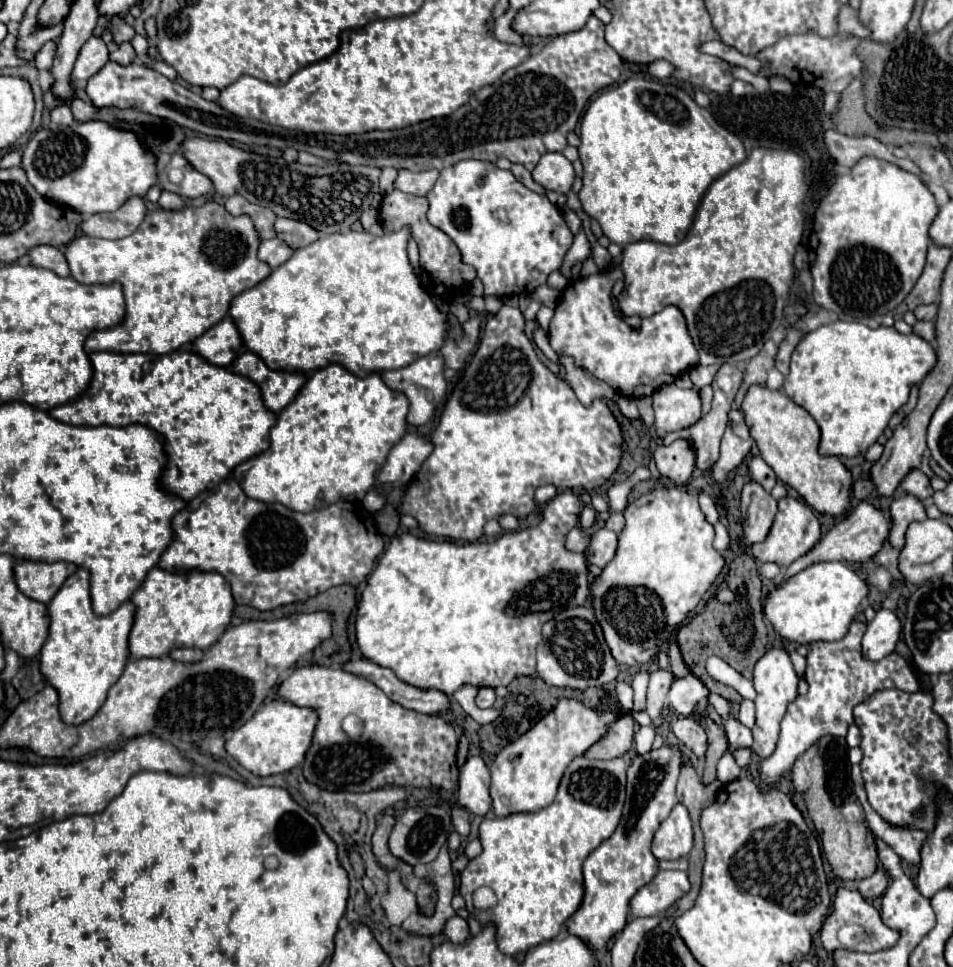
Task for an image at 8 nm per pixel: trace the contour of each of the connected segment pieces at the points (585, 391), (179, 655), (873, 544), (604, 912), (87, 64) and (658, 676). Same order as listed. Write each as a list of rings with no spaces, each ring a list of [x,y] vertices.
[[[558,356],[558,362],[564,366],[566,370],[566,382],[570,384],[570,388],[574,390],[574,394],[578,396],[578,400],[588,406],[594,398],[610,398],[610,400],[618,400],[618,394],[602,380],[594,378],[588,370],[578,368],[574,364],[574,358],[570,356]]]
[[[178,648],[178,650],[172,650],[170,656],[174,660],[180,660],[180,662],[198,662],[202,658],[202,650],[198,650],[198,648]]]
[[[860,502],[844,520],[840,520],[824,538],[820,538],[820,542],[802,558],[798,558],[796,562],[792,562],[786,568],[784,580],[792,578],[794,574],[798,574],[800,570],[816,564],[816,562],[828,562],[828,560],[840,560],[840,562],[868,562],[872,560],[872,556],[882,548],[882,544],[888,540],[892,528],[892,520],[886,512],[882,512],[880,508],[876,508],[870,502]]]
[[[670,744],[648,754],[636,754],[628,766],[622,820],[616,832],[584,860],[584,900],[578,912],[566,922],[568,932],[582,938],[592,950],[604,948],[606,942],[626,926],[632,896],[658,872],[658,860],[652,856],[650,844],[660,822],[668,818],[676,804],[676,780],[682,766],[682,750]]]
[[[92,36],[80,50],[78,60],[72,70],[72,80],[88,80],[92,78],[104,64],[108,62],[108,50],[102,38]]]
[[[654,670],[650,672],[650,684],[648,684],[648,698],[646,698],[646,712],[650,714],[650,718],[654,720],[656,726],[662,724],[660,718],[660,710],[666,702],[666,694],[670,690],[670,684],[674,680],[674,674],[670,670]]]

